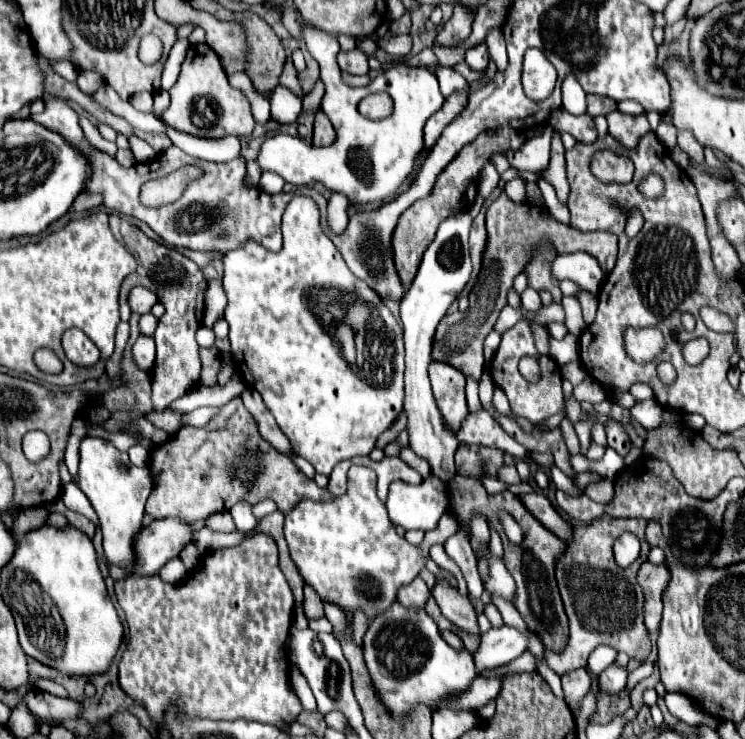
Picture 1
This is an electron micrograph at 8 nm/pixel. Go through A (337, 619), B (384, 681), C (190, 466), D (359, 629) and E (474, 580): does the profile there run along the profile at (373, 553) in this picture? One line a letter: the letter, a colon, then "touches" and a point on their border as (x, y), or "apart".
A: touches (336, 605)
B: touches (383, 611)
C: touches (310, 499)
D: touches (362, 613)
E: touches (450, 536)

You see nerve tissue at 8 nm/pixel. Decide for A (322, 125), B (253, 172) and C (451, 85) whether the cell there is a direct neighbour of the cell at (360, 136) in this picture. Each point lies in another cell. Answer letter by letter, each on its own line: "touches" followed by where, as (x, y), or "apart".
A: touches (332, 127)
B: touches (259, 165)
C: touches (439, 85)

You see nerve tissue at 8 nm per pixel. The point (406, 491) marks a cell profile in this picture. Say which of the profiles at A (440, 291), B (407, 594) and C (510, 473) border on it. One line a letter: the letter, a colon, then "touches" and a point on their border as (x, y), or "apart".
A: touches (439, 480)
B: apart
C: apart

